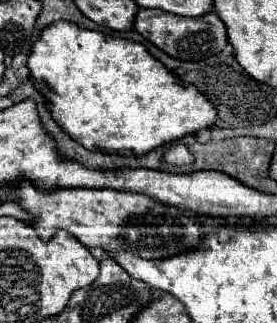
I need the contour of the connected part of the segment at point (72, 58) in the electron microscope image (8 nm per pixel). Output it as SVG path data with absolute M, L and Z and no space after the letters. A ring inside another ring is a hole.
M55 22L53 26L47 26L29 52L27 68L31 70L31 78L41 86L43 96L49 100L53 120L87 150L119 150L121 154L133 156L145 154L161 144L209 128L217 116L213 104L193 84L185 84L173 76L143 44L85 30L73 22Z

